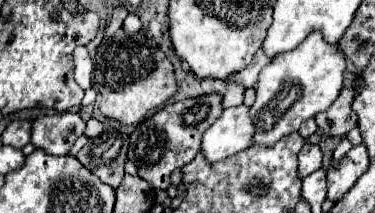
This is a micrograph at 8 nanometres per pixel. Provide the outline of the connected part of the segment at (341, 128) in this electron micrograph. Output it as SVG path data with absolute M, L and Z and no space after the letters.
M343 88L337 100L331 104L331 108L315 116L321 132L329 136L345 136L349 130L357 126L357 114L351 110L355 94L355 88Z

